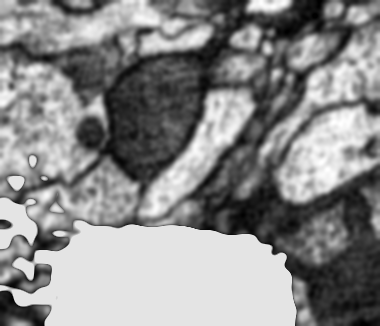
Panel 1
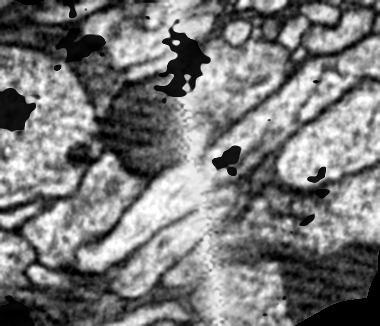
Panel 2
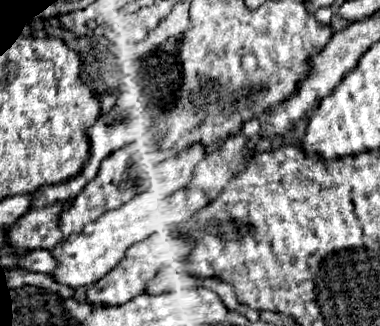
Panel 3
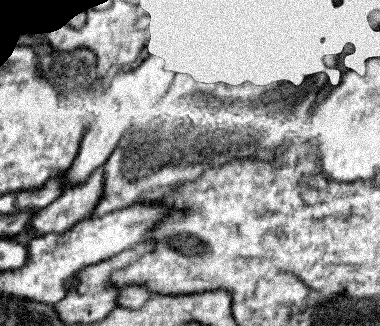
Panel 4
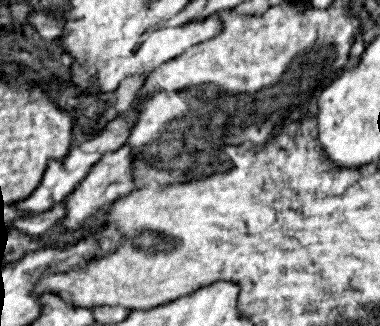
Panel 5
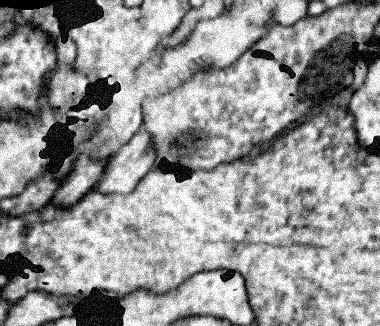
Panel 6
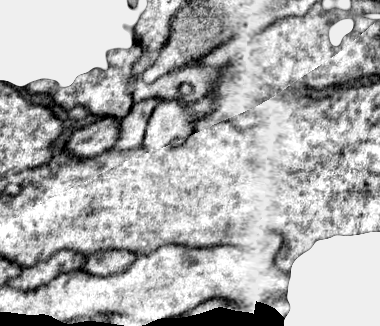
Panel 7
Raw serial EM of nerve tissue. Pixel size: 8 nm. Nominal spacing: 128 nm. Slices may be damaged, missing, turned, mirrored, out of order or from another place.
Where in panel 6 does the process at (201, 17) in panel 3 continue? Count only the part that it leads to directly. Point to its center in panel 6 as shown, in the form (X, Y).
(219, 119)

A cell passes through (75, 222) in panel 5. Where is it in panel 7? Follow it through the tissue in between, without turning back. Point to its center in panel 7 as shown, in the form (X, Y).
(172, 120)

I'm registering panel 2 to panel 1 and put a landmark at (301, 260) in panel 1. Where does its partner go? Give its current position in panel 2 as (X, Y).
(290, 259)

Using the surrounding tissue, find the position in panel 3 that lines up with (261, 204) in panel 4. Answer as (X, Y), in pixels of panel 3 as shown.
(269, 176)

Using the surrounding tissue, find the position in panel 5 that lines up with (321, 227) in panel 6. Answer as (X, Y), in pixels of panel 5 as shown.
(319, 220)

